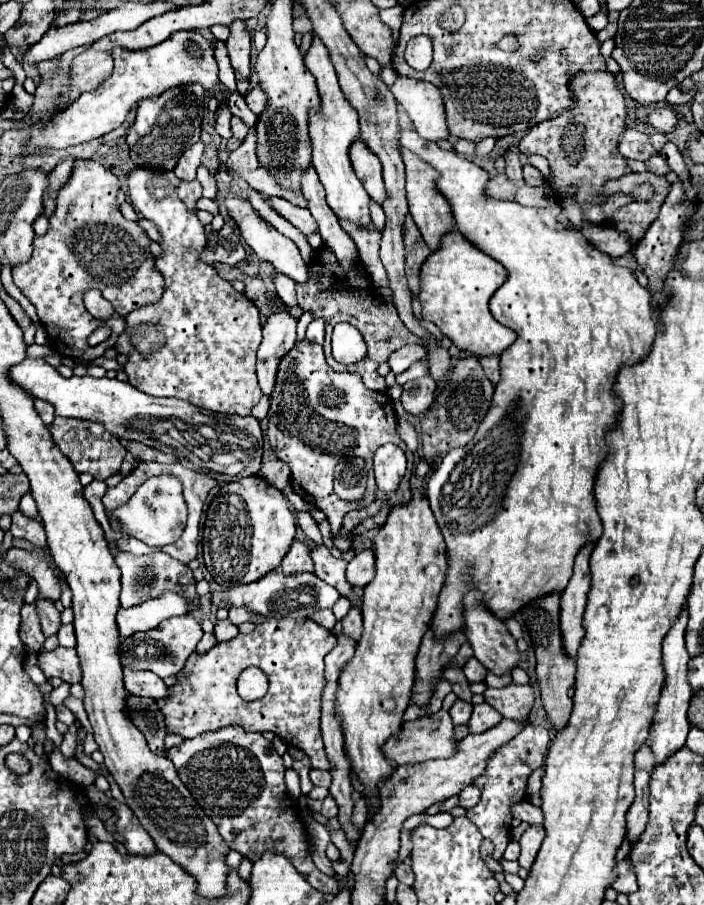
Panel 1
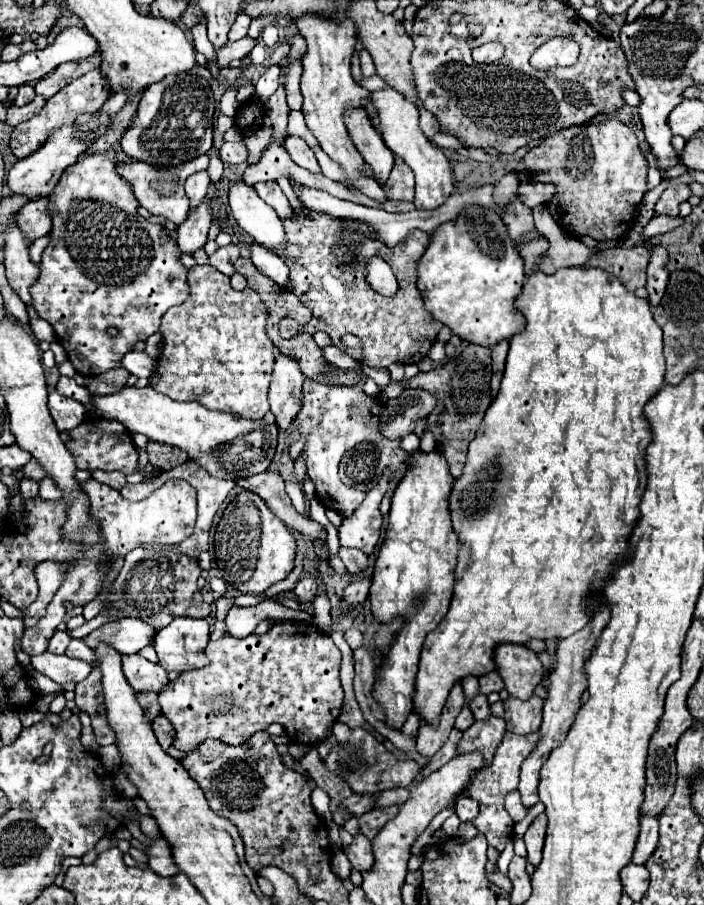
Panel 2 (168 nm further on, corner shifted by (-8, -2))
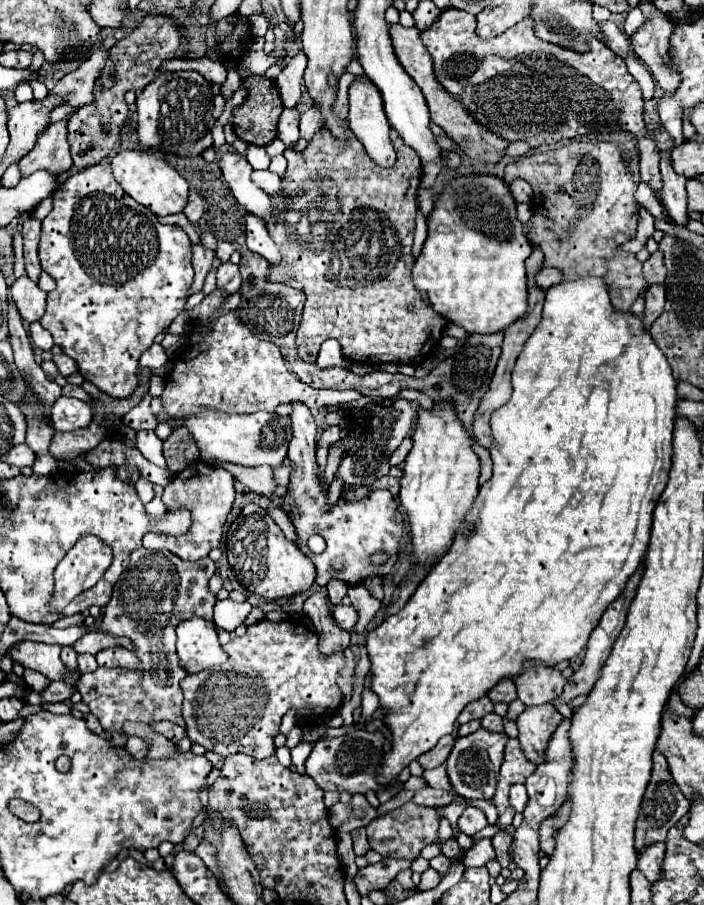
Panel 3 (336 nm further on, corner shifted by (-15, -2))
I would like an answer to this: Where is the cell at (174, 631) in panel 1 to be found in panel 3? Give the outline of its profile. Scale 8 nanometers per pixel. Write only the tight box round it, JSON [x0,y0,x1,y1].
[177,616,227,672]

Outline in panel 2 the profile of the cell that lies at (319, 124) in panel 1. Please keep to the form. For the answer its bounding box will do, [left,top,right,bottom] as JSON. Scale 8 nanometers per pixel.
[296,16,370,192]

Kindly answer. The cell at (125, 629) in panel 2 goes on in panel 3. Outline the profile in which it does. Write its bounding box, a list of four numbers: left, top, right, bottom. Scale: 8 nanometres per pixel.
[71,632,117,654]

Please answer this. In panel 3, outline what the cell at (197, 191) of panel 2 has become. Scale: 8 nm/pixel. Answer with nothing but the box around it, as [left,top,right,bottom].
[183,190,205,224]

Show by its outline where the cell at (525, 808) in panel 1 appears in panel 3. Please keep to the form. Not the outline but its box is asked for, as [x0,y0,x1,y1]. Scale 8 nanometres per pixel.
[511,784,527,812]

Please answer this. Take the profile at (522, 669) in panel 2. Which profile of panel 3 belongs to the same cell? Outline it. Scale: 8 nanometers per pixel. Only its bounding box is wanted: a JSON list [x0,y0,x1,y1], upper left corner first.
[513,662,567,706]

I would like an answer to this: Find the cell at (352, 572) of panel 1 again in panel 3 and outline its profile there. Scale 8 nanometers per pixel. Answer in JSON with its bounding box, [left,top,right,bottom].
[331,604,357,630]

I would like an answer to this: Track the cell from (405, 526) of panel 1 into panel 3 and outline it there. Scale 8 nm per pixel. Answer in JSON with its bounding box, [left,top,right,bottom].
[399,402,479,566]

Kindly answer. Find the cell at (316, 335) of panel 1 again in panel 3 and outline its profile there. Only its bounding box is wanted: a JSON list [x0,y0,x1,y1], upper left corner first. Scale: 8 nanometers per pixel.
[315,338,349,368]

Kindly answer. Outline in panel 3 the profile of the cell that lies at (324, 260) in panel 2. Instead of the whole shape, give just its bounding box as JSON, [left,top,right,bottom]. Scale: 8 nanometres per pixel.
[265,126,447,364]

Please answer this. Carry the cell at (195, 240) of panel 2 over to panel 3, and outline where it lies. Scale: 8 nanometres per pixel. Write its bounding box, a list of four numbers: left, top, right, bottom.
[189,244,215,294]

